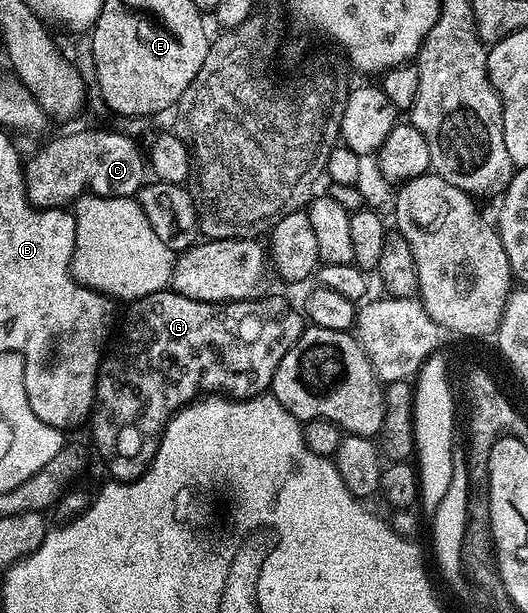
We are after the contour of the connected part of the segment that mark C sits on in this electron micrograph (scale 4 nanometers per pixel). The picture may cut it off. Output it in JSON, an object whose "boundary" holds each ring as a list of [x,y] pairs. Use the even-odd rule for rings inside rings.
{"boundary":[[[87,129],[84,133],[71,133],[68,137],[59,137],[47,146],[36,148],[30,154],[25,165],[27,179],[27,197],[38,209],[57,209],[78,202],[86,193],[95,193],[99,197],[134,198],[143,188],[149,177],[149,165],[145,153],[131,137],[123,133],[114,133],[111,129]]]}

